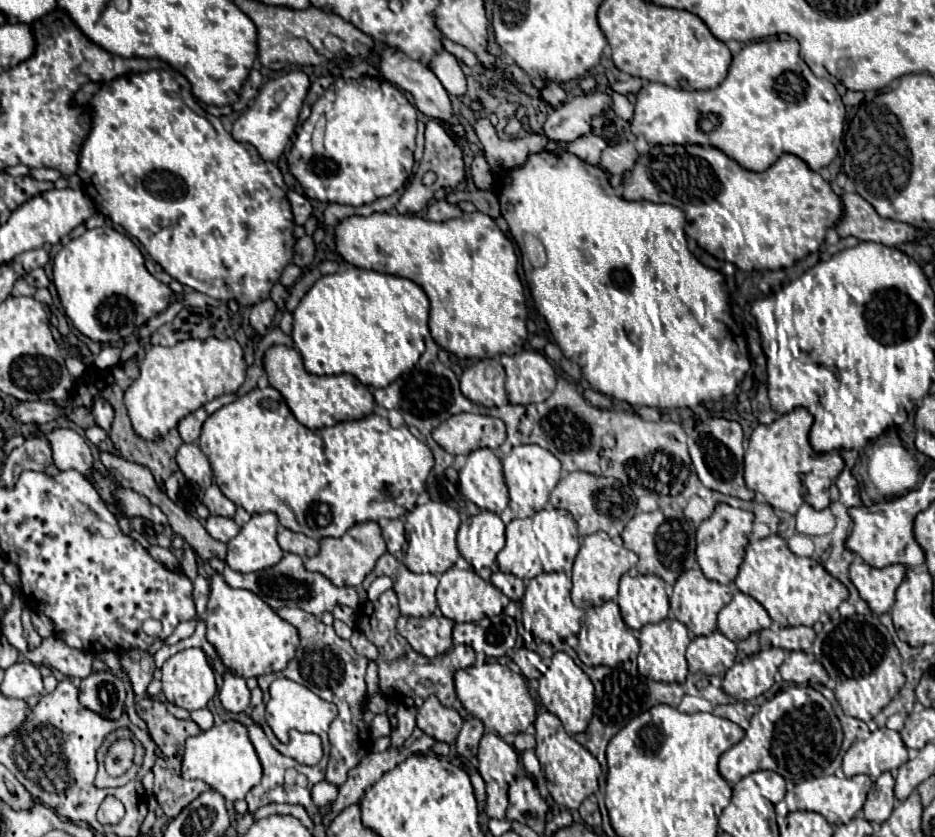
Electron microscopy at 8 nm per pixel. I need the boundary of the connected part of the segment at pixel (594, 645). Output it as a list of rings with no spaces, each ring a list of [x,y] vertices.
[[[610,600],[610,602],[604,602],[604,604],[600,604],[600,606],[594,606],[594,608],[590,608],[590,610],[586,612],[586,616],[588,616],[588,618],[586,618],[586,630],[588,630],[588,642],[590,642],[590,660],[592,660],[592,664],[594,664],[594,666],[598,666],[598,664],[602,664],[602,666],[616,666],[616,664],[620,664],[620,662],[624,662],[624,660],[634,660],[634,658],[638,656],[638,638],[636,638],[636,636],[632,634],[632,631],[639,631],[639,630],[632,630],[632,628],[628,628],[628,626],[624,624],[624,620],[622,620],[622,616],[620,616],[620,610],[618,610],[618,600],[616,601]]]

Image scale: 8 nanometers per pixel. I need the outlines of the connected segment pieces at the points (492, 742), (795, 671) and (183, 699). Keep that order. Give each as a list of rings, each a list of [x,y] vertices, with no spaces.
[[[488,732],[478,748],[478,772],[486,782],[486,814],[488,818],[506,818],[508,786],[518,774],[518,754],[500,736]]]
[[[788,652],[784,664],[780,666],[780,674],[786,682],[808,684],[812,678],[812,662],[814,656],[808,652]]]
[[[186,648],[174,656],[170,656],[164,666],[162,666],[162,692],[168,702],[186,708],[188,712],[206,708],[208,700],[214,698],[216,694],[216,680],[214,680],[214,670],[206,660],[204,650],[200,648]]]

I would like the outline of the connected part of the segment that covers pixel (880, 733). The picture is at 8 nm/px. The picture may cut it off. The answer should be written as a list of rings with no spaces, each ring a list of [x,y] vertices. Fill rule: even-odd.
[[[878,728],[868,740],[854,742],[844,754],[842,770],[846,776],[866,774],[876,780],[882,772],[896,770],[908,760],[908,750],[896,730]]]

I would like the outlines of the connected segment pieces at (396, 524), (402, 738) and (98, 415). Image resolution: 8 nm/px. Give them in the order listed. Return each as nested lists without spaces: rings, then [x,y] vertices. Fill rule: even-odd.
[[[388,520],[384,526],[382,526],[382,536],[386,540],[386,546],[388,546],[388,552],[390,554],[400,554],[402,548],[404,548],[404,542],[406,542],[406,536],[404,536],[404,522],[402,520]]]
[[[400,706],[396,712],[398,718],[398,726],[392,734],[392,748],[400,748],[412,734],[412,730],[416,728],[416,708],[414,706]]]
[[[98,398],[98,400],[94,402],[92,410],[94,410],[94,420],[96,420],[96,424],[98,424],[100,428],[104,428],[104,430],[110,430],[110,424],[112,424],[112,418],[114,418],[114,408],[110,406],[110,402],[104,400],[104,398]]]

